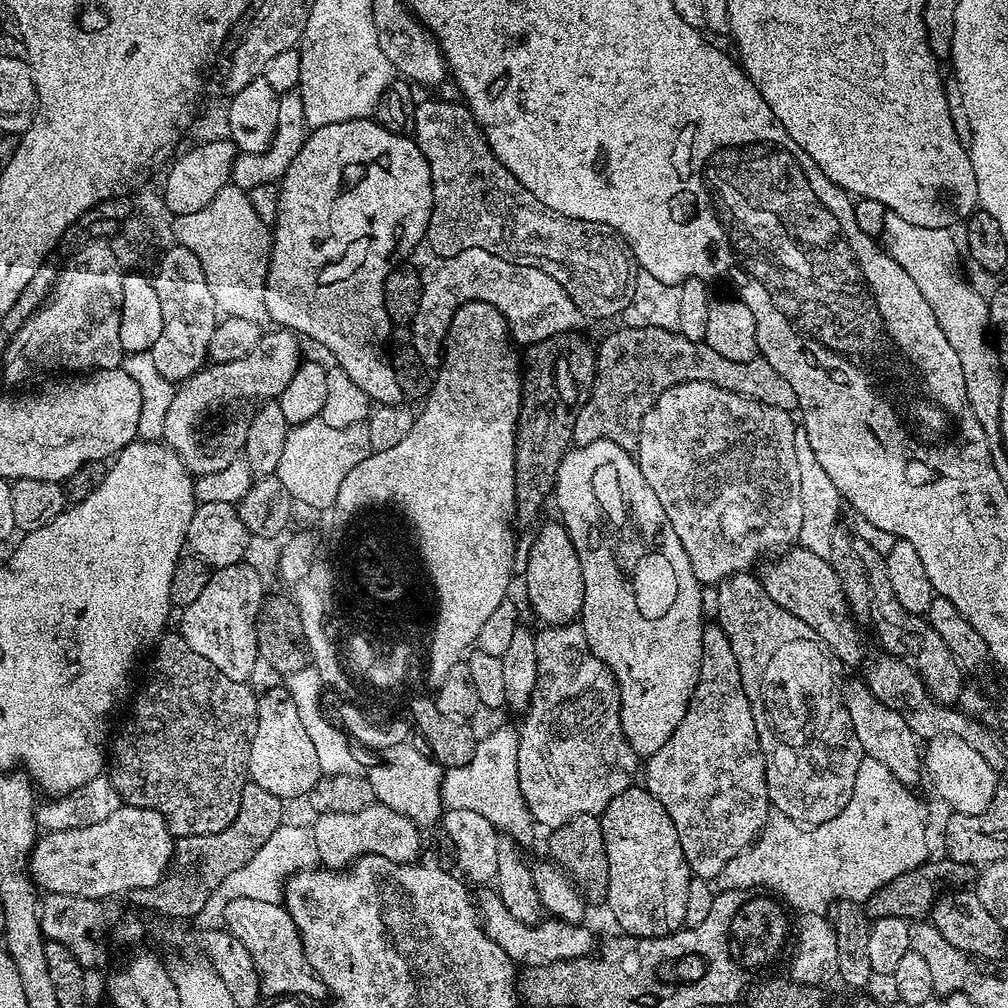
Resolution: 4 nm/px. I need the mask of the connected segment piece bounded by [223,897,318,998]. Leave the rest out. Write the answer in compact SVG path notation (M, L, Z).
M236 898L226 906L223 923L233 938L246 946L250 958L254 958L265 997L284 998L294 994L290 992L308 992L317 987L318 980L308 966L298 926L292 915L287 910L281 910L276 902Z

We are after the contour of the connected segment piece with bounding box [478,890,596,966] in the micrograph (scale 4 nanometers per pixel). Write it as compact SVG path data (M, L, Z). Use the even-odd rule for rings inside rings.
M489 890L481 900L479 897L478 912L482 917L485 934L494 942L498 942L498 946L502 946L502 950L506 950L506 954L518 964L534 966L554 961L573 960L574 957L589 955L596 946L594 936L586 924L560 920L553 916L535 925L522 923L521 920L514 918L514 914L510 914L510 910L500 900L499 895L492 890Z

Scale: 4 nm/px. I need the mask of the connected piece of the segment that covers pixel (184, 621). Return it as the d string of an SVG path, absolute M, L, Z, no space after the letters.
M248 562L215 569L209 575L206 590L202 590L194 602L183 605L179 635L195 652L202 654L206 662L214 662L226 678L251 681L252 671L260 660L256 620L265 599L264 584Z

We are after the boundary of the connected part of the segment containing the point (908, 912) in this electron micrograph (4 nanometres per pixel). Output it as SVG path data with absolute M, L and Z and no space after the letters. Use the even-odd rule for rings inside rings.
M929 858L923 864L914 866L914 870L906 870L906 874L898 874L898 878L885 880L882 887L870 894L870 898L863 901L862 905L871 921L878 918L902 918L909 922L920 922L931 917L932 907L943 893L971 885L973 880L973 865L959 864L947 858L941 858L940 861Z

